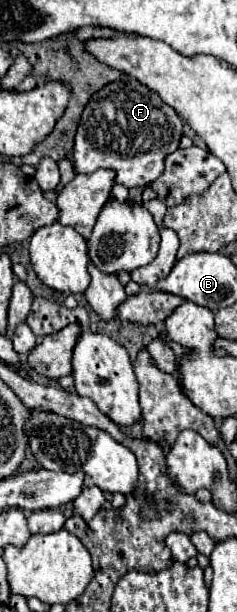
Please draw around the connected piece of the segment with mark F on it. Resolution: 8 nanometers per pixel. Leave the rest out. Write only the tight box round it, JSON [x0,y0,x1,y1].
[73,75,183,187]

